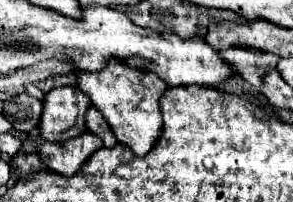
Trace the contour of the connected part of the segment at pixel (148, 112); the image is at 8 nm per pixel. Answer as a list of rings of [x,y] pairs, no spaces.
[[[110,60],[110,64],[96,74],[80,72],[78,88],[90,96],[92,104],[108,120],[118,142],[128,146],[136,156],[144,156],[148,150],[152,150],[162,134],[160,96],[168,88],[158,76],[136,72],[136,68],[124,68],[124,64],[116,64],[116,60]]]

